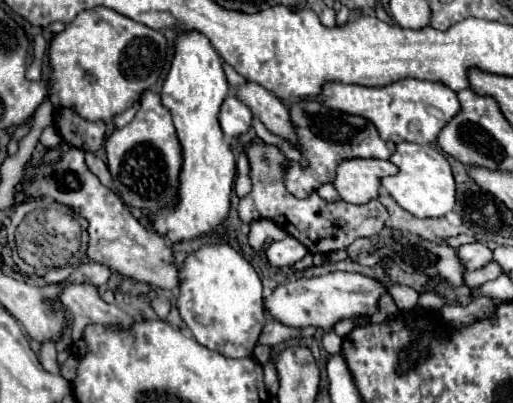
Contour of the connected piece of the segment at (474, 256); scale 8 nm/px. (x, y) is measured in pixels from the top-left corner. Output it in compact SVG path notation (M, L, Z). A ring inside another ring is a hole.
M471 242L471 244L463 244L463 246L457 246L455 248L457 252L457 258L463 266L469 266L469 270L477 270L481 266L485 266L487 262L493 260L493 252L485 246L485 244L479 244L479 242ZM463 248L463 258L459 258L459 250Z

